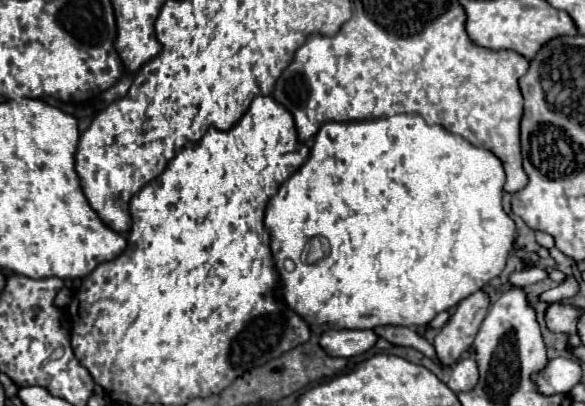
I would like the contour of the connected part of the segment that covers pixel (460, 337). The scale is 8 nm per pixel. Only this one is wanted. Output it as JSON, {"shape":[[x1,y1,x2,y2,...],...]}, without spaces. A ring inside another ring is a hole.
{"shape":[[483,291,465,297,457,305,457,311,433,341,441,367,455,365,457,359,473,345,479,325,487,315,487,309,489,309,489,299]]}

